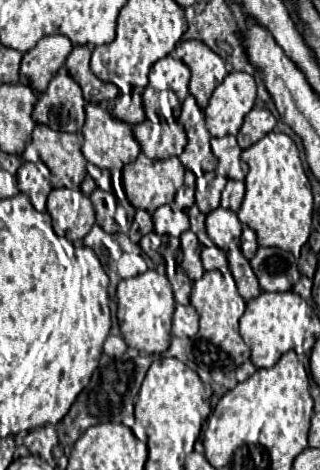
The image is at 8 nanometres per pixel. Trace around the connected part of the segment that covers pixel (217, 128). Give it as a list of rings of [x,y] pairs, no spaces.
[[[231,71],[223,83],[215,87],[209,105],[205,109],[207,129],[213,137],[237,135],[243,117],[253,109],[255,103],[255,81],[249,73]]]

